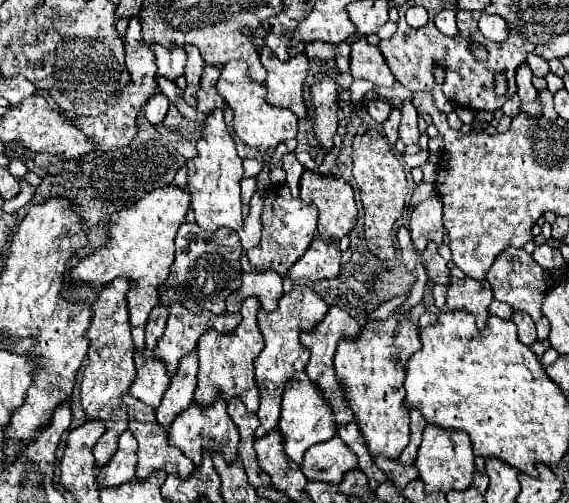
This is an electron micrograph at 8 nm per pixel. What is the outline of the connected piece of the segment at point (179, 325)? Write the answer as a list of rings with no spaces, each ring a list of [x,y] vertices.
[[[173,303],[169,307],[167,329],[163,337],[157,341],[157,349],[153,353],[159,359],[163,359],[167,371],[173,373],[179,361],[197,347],[197,341],[203,335],[203,331],[215,327],[221,333],[229,333],[239,325],[239,321],[239,313],[209,315],[209,311],[189,311],[181,303]]]

